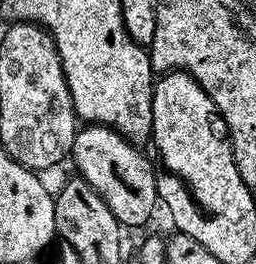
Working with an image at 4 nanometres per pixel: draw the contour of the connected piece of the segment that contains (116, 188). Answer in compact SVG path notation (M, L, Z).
M87 124L80 127L75 133L75 141L71 147L70 159L75 160L75 168L79 171L76 173L82 180L89 182L89 186L93 186L93 190L97 190L101 198L105 198L105 206L113 210L113 214L124 229L141 227L154 214L155 204L157 208L159 200L157 175L155 176L154 170L151 169L146 154L139 148L142 147L138 143L126 140L121 133L114 132L112 128L107 128L104 124Z

